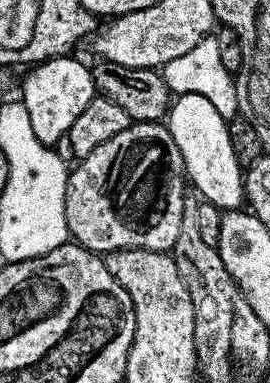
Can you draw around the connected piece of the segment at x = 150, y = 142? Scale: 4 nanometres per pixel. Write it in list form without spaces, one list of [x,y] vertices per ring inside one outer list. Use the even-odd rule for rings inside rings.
[[[133,122],[123,132],[119,132],[119,136],[111,136],[111,140],[107,140],[107,144],[99,144],[99,148],[95,148],[95,152],[91,152],[91,156],[80,159],[76,165],[77,167],[72,167],[69,170],[69,183],[65,193],[65,215],[67,216],[69,233],[80,245],[84,246],[86,250],[94,252],[130,250],[131,248],[172,251],[178,239],[179,228],[182,227],[184,200],[187,197],[187,191],[185,191],[187,177],[183,156],[180,155],[179,148],[176,147],[175,140],[172,139],[172,134],[165,124],[161,122]]]

